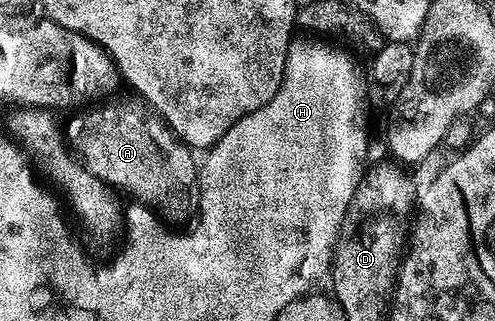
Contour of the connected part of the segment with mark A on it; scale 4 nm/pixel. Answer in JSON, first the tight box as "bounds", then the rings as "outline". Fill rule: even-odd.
{"bounds":[64,107,199,224],"outline":[[[94,107],[83,115],[72,116],[70,124],[65,124],[64,135],[73,154],[88,173],[119,192],[127,191],[134,198],[131,200],[160,213],[163,220],[171,224],[178,223],[189,215],[191,218],[198,210],[199,164],[196,159],[194,163],[195,152],[176,138],[174,132],[161,119],[147,115],[134,107]]]}

